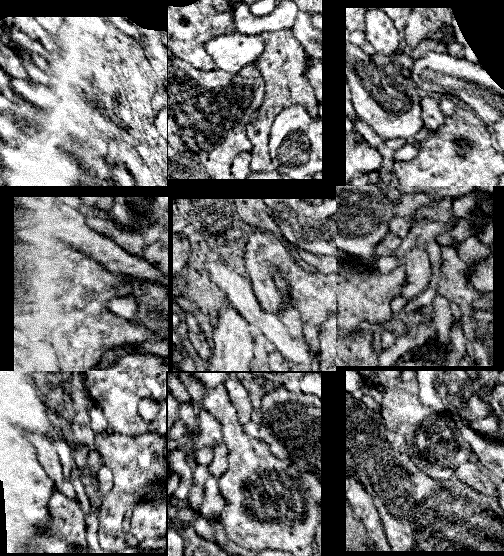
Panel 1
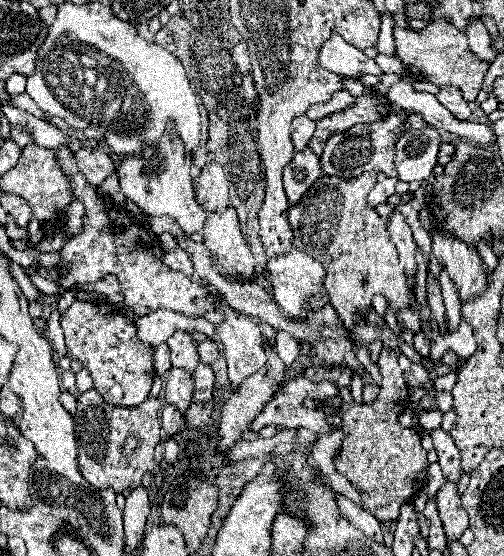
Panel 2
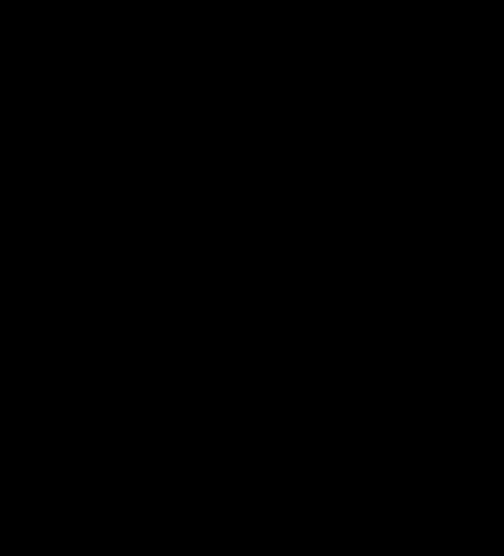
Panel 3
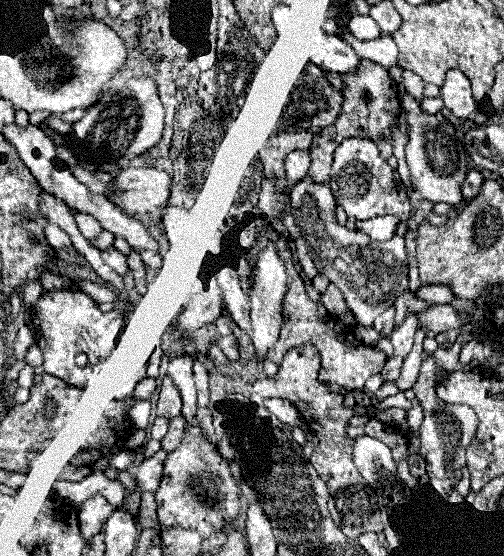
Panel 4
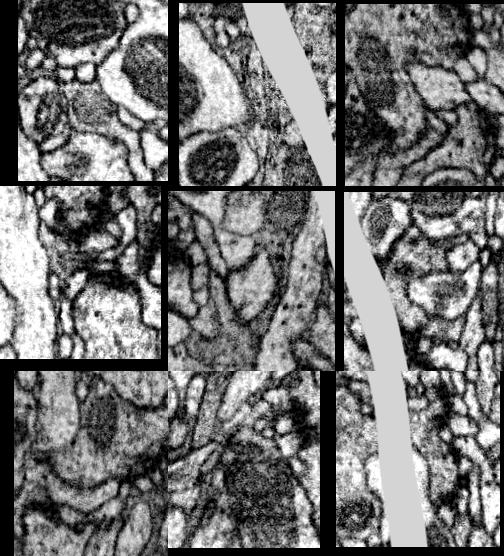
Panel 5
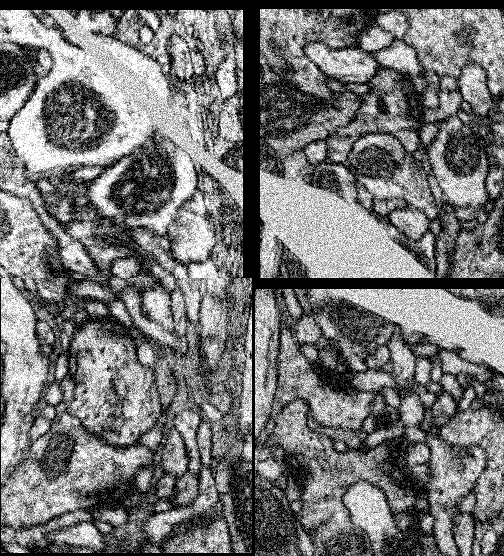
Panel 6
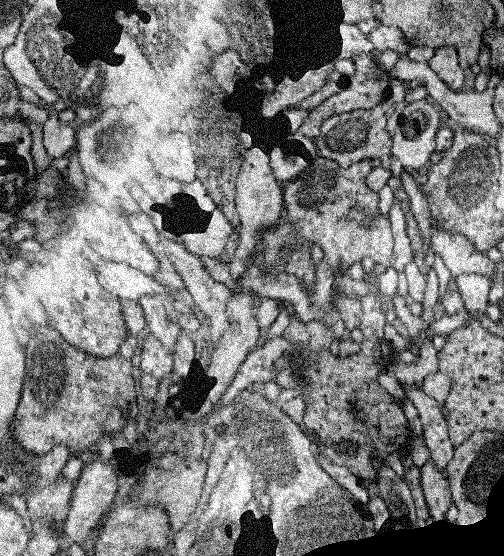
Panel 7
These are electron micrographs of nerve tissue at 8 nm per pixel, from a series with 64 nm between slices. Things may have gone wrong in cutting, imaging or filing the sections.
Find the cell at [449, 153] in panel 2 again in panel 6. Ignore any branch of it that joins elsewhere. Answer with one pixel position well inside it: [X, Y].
[495, 182]

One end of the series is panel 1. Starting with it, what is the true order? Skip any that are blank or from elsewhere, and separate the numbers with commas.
1, 4, 6, 5, 7, 2

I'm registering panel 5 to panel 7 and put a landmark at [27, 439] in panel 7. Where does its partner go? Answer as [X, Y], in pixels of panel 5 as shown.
[85, 474]

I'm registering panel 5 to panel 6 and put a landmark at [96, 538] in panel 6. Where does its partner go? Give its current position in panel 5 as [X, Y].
[128, 500]

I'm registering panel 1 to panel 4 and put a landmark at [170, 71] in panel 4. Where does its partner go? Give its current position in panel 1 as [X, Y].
[146, 145]

